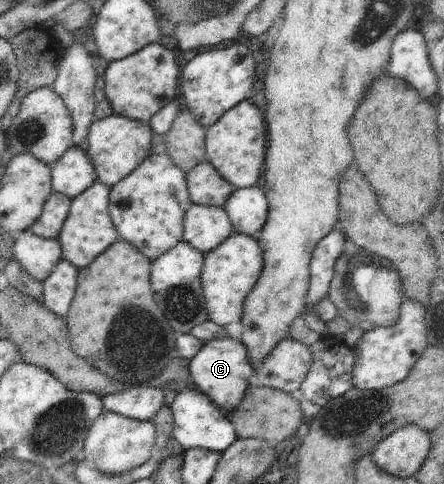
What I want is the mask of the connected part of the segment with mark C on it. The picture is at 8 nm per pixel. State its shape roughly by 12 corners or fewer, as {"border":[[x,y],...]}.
{"border":[[229,336],[191,358],[193,385],[224,412],[255,377],[246,347]]}

